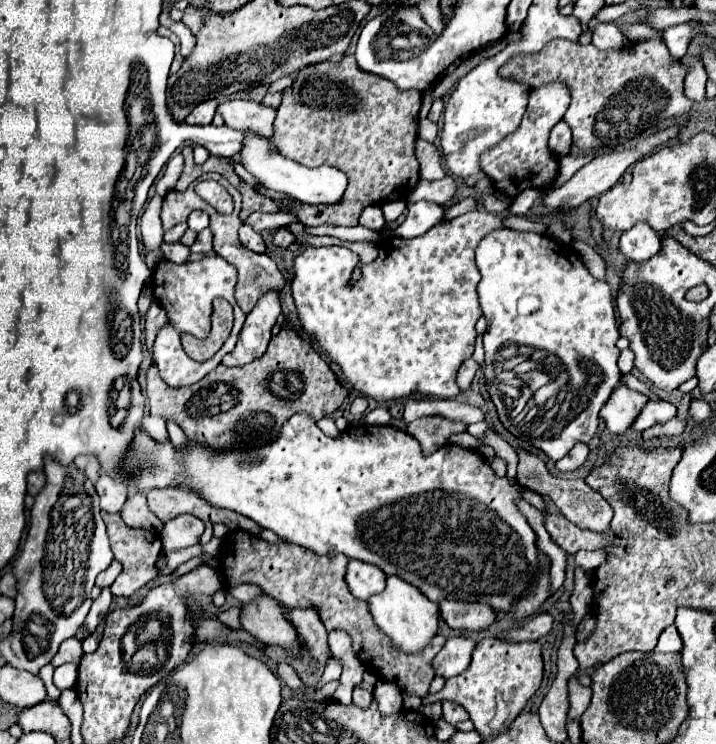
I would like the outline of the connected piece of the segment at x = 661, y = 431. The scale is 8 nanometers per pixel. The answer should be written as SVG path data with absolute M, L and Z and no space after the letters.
M672 418L672 420L668 420L666 424L656 424L656 426L648 428L642 436L644 436L644 440L656 438L656 436L678 436L678 434L684 432L684 428L686 428L686 422L684 422L684 420Z

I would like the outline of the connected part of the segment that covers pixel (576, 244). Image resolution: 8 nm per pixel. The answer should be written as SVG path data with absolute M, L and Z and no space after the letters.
M572 240L572 248L574 248L576 254L582 258L586 270L588 270L594 278L602 280L602 278L606 276L606 264L604 264L602 256L600 256L596 250L592 250L586 242L580 242L580 240Z

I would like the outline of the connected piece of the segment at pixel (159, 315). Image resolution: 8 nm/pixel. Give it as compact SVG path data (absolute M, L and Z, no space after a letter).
M154 302L154 304L150 306L150 310L146 312L144 320L146 320L146 322L144 322L144 334L146 334L144 346L146 346L148 354L152 356L152 344L154 344L154 338L156 338L156 334L158 334L158 330L160 330L162 326L168 324L168 316L166 316L164 308L162 308L158 302Z

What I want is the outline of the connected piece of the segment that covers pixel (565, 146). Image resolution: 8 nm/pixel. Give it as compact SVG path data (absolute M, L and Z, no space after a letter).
M562 120L550 132L550 150L558 158L562 158L570 152L570 146L572 146L572 132L570 132L568 124Z

